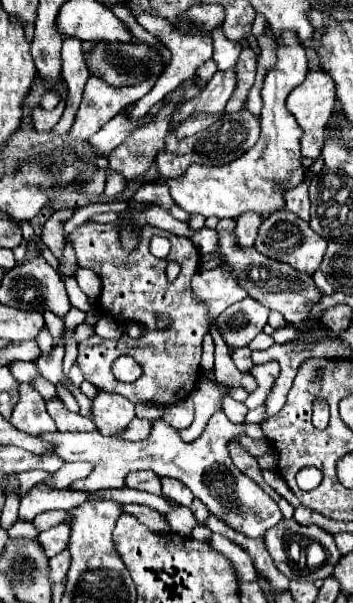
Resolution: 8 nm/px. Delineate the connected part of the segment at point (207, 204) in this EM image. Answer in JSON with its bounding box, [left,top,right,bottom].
[157,31,309,219]

